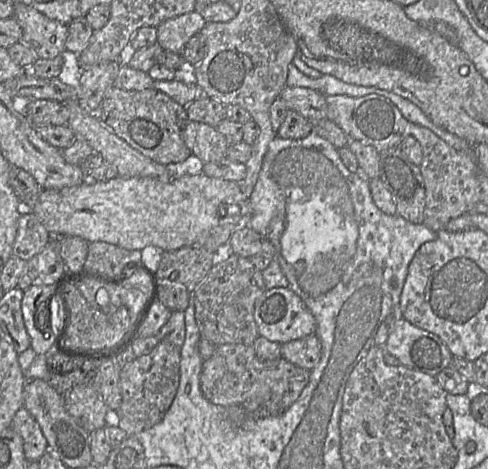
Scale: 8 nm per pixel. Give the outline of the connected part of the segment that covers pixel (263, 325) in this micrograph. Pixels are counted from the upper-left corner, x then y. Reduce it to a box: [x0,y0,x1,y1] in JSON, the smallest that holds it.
[256,288,316,344]

